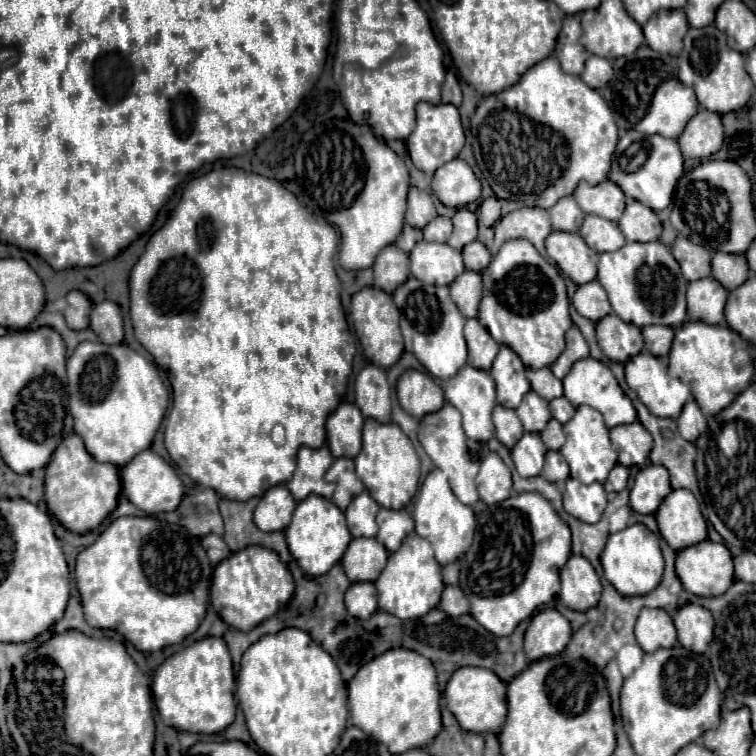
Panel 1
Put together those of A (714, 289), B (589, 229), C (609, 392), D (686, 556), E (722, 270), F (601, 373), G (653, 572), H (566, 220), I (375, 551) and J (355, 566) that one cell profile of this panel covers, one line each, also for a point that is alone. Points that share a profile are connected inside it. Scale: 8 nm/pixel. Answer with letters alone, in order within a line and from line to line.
A
B
C F
D
E
G
H
I J

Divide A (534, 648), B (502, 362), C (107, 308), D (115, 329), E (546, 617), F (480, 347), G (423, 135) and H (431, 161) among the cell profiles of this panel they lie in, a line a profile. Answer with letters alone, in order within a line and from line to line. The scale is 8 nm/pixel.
A E
B
C D
F
G H

